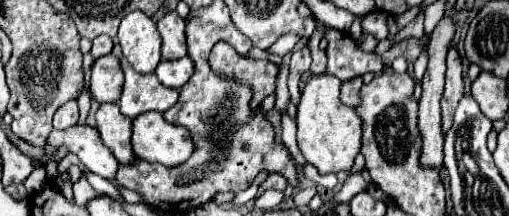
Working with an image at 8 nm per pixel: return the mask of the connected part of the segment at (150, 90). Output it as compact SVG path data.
M119 44L114 45L112 54L121 58L121 69L125 74L123 94L117 104L127 118L137 118L139 114L149 110L165 112L177 102L179 92L175 88L163 86L155 74L135 72L122 55Z

